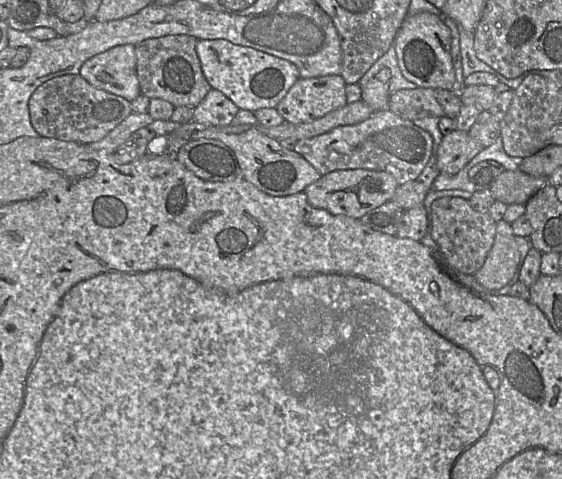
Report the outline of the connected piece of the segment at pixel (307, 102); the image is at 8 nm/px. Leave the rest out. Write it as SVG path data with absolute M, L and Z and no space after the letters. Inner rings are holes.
M341 75L300 77L276 109L285 122L312 122L347 104L346 85Z

